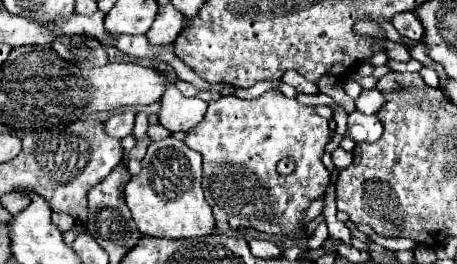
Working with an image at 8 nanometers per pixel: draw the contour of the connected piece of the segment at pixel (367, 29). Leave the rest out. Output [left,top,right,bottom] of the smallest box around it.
[353,19,385,37]

